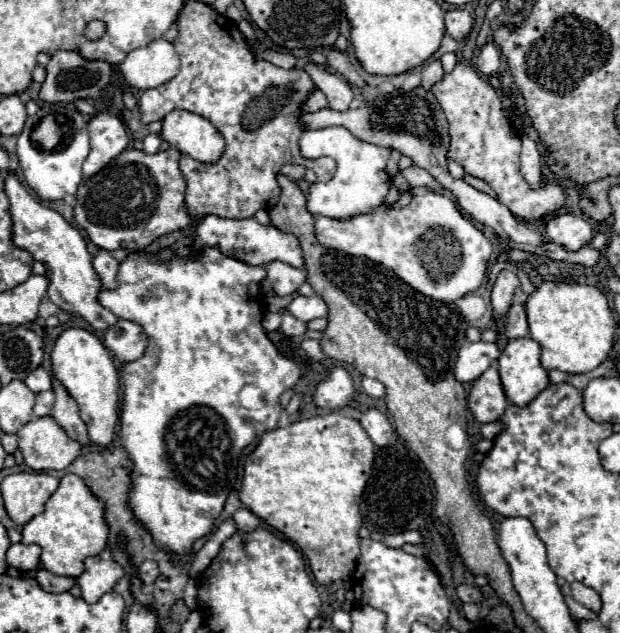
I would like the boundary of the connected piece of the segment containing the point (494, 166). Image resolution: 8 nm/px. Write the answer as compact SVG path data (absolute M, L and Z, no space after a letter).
M456 64L444 80L432 88L436 100L440 102L448 124L450 124L450 150L448 158L456 160L466 174L482 178L496 192L498 200L520 220L534 222L542 216L558 210L564 204L564 190L556 182L542 184L542 188L532 190L520 174L520 136L510 126L502 112L500 94L476 74L474 68L466 64Z

